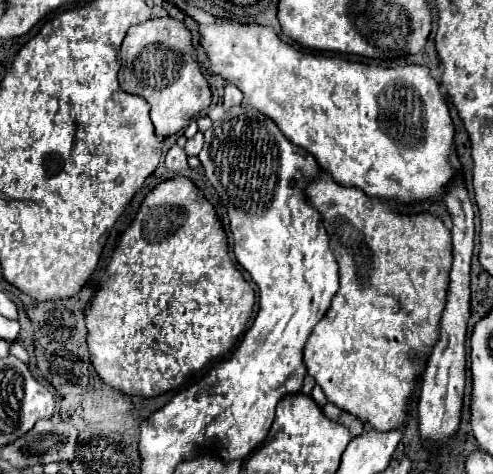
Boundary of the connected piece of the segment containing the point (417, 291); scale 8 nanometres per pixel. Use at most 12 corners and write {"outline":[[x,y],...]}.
{"outline":[[306,186],[340,290],[304,346],[334,406],[404,418],[452,264],[440,216]]}

